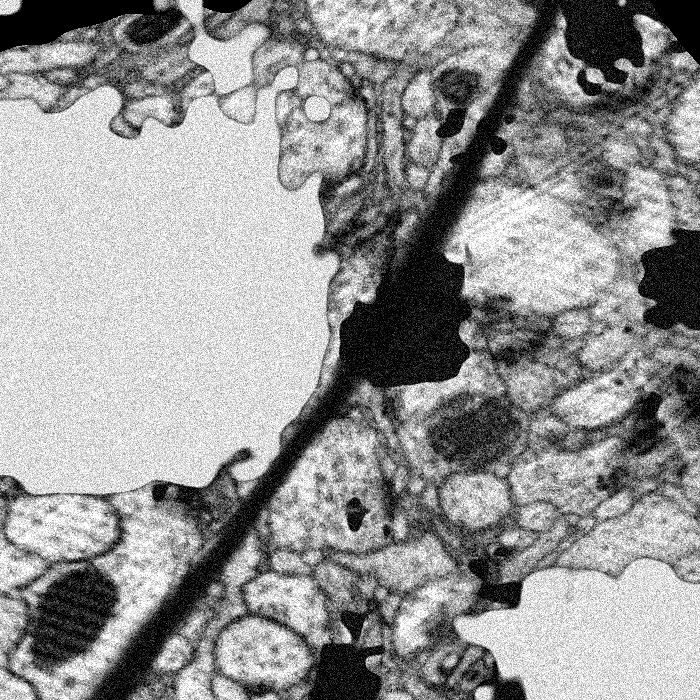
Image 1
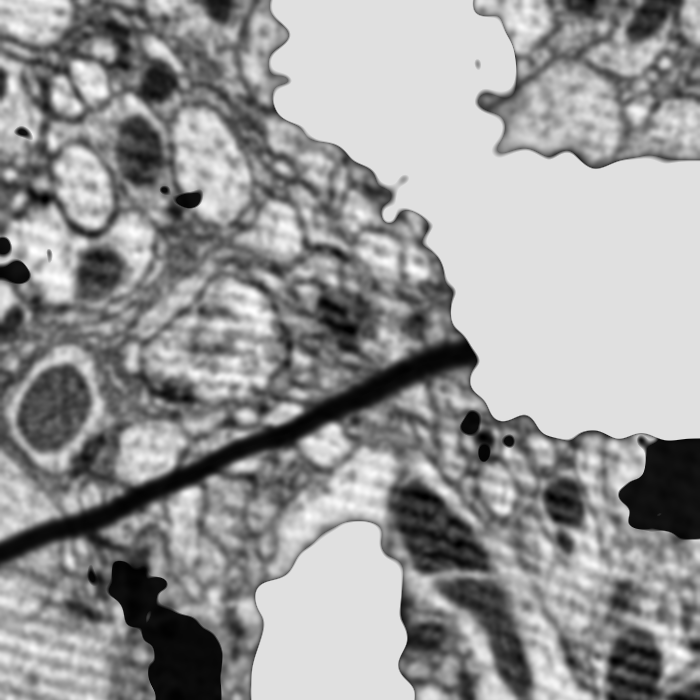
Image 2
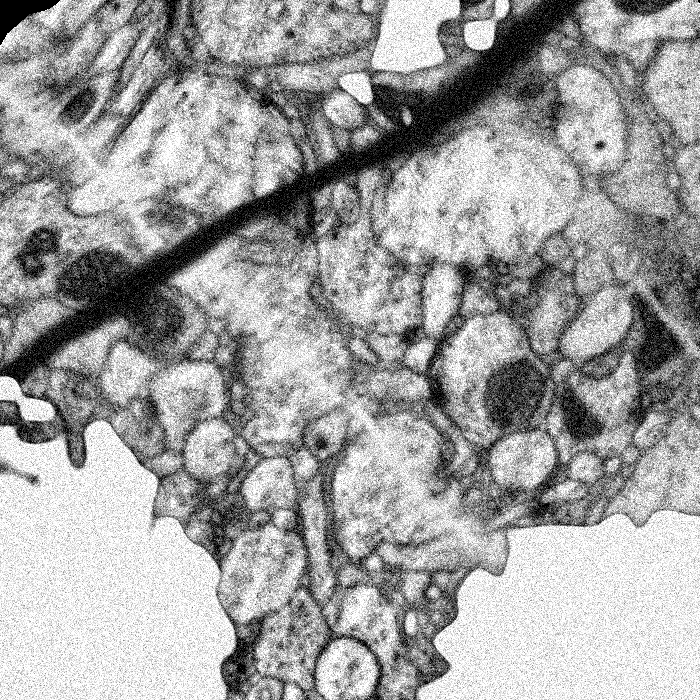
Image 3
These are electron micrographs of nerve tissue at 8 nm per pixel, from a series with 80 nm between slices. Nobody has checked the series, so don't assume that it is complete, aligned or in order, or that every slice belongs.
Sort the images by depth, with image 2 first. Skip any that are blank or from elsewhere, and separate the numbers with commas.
2, 3, 1

